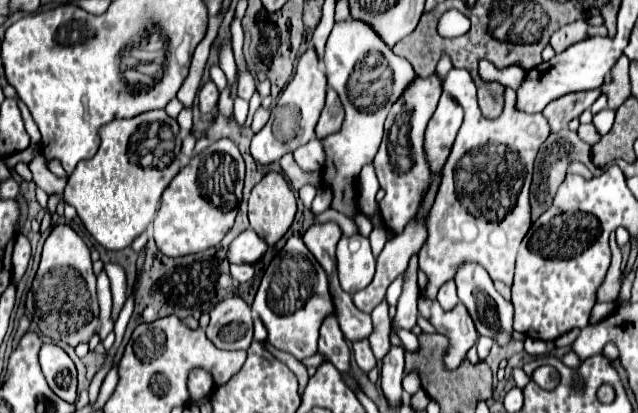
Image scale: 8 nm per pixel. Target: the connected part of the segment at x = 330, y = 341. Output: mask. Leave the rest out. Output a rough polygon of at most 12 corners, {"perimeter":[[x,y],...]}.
{"perimeter":[[334,314],[320,326],[318,352],[340,372],[350,348]]}

